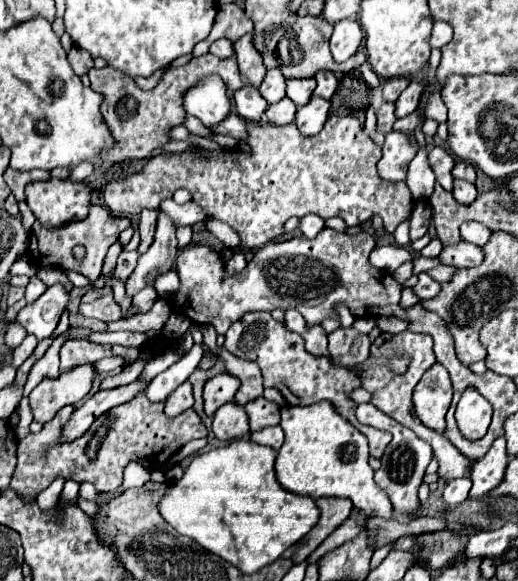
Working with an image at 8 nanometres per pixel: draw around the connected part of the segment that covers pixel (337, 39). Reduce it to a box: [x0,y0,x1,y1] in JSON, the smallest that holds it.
[330,20,364,62]

